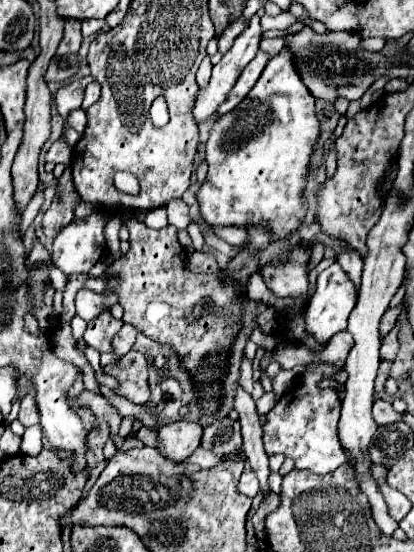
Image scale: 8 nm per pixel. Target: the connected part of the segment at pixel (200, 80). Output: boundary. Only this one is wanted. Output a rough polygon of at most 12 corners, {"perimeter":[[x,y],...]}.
{"perimeter":[[211,56],[201,62],[197,72],[197,84],[201,88],[209,82]]}

